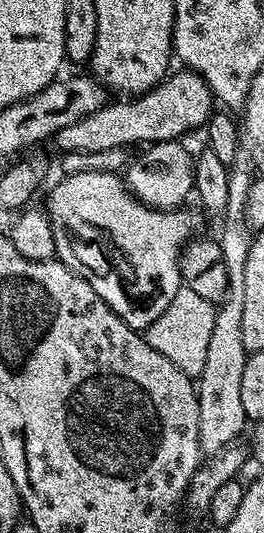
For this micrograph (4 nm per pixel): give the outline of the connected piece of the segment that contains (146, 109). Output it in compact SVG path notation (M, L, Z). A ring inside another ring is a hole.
M173 70L163 83L156 84L151 91L145 91L143 95L133 98L132 104L109 102L94 113L90 113L90 117L82 117L82 121L74 121L74 125L66 125L66 129L58 129L58 133L54 137L57 149L60 150L60 153L70 151L74 153L102 153L106 149L128 149L131 143L151 145L165 143L171 139L180 141L185 138L183 135L188 135L191 131L198 130L199 127L201 130L214 114L212 90L197 71L179 70Z

